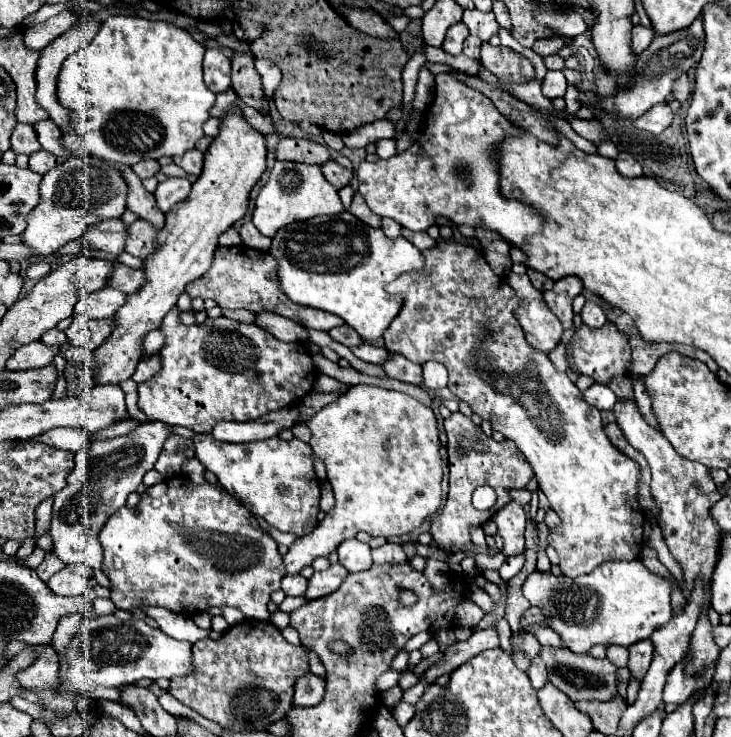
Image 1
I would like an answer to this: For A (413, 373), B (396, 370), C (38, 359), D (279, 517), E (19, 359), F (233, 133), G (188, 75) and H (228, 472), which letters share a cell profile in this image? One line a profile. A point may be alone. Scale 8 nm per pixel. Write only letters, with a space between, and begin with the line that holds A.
A B
C E
D H
F
G

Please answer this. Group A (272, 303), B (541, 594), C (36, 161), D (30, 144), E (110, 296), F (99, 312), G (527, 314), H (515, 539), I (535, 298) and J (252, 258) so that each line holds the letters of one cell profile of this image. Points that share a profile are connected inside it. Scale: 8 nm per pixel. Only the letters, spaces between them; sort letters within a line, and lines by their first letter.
A J
B
C
D
E F
G I
H

